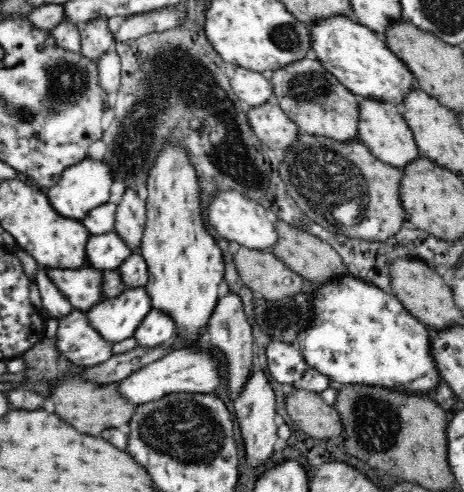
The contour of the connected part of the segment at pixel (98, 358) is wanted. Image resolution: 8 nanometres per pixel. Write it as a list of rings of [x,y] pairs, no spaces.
[[[72,309],[72,314],[68,314],[62,322],[59,322],[57,328],[57,335],[55,336],[57,347],[63,355],[70,359],[74,365],[82,367],[91,367],[92,365],[99,365],[112,358],[112,345],[102,335],[92,327],[85,311],[80,309]]]

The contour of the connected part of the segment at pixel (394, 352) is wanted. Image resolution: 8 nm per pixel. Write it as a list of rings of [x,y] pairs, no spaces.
[[[350,274],[338,276],[322,286],[306,282],[306,289],[310,290],[310,298],[314,300],[316,312],[311,325],[300,332],[298,348],[310,367],[342,385],[365,384],[398,392],[419,392],[434,396],[434,388],[438,388],[441,376],[430,353],[430,329],[412,316],[394,293],[384,292],[381,288]]]

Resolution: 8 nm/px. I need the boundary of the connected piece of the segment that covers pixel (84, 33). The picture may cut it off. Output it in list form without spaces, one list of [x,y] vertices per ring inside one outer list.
[[[94,17],[82,24],[79,31],[81,34],[80,53],[92,59],[96,64],[107,50],[115,48],[115,40],[106,17]]]

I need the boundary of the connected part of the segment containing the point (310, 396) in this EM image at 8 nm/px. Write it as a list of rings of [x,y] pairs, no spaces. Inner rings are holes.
[[[296,389],[286,394],[286,410],[302,432],[317,439],[329,439],[342,433],[340,413],[328,405],[320,394]]]

